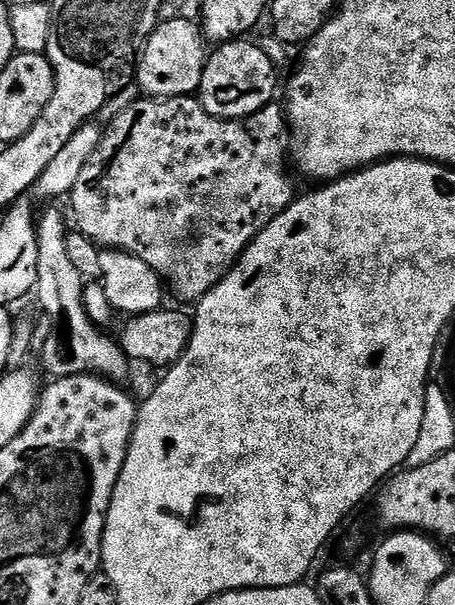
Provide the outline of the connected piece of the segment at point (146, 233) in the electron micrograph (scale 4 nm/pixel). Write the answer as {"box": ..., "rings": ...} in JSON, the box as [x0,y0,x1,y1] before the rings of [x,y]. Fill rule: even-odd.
{"box":[70,96,296,305],"rings":[[[182,96],[166,100],[142,97],[107,126],[101,144],[84,165],[84,170],[80,173],[79,180],[76,181],[76,185],[71,191],[70,195],[78,199],[78,204],[72,208],[72,214],[74,214],[75,221],[78,222],[75,223],[77,230],[98,244],[99,248],[135,255],[152,267],[168,288],[171,296],[174,294],[176,298],[194,305],[201,301],[231,271],[239,257],[245,253],[246,246],[294,202],[296,192],[294,192],[294,183],[290,180],[290,167],[286,164],[288,161],[291,162],[291,159],[292,132],[281,102],[269,103],[267,107],[260,109],[256,114],[239,121],[212,117],[202,108],[202,104],[195,96]],[[229,199],[235,199],[239,206],[225,206]]]}

